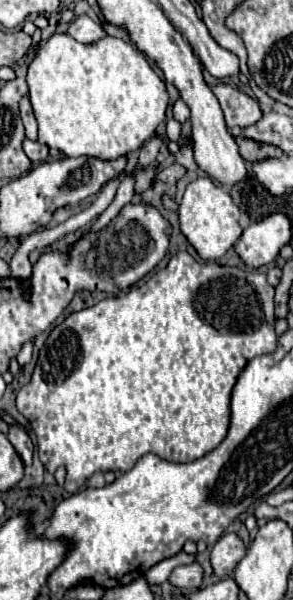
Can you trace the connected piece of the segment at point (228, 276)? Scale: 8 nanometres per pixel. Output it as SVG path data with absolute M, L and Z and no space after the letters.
M179 251L171 257L169 265L155 273L147 283L141 286L133 286L117 295L107 297L93 307L81 309L77 313L71 313L63 323L53 327L49 333L43 349L39 351L39 359L33 371L33 377L27 385L23 385L17 393L17 409L25 415L25 419L31 423L35 437L37 437L37 453L41 463L49 473L55 473L57 467L67 469L65 489L69 493L75 493L93 473L97 471L129 471L135 461L147 453L159 455L165 461L171 463L189 463L205 453L213 451L227 435L229 429L229 401L231 401L231 389L237 381L237 375L243 371L249 359L271 353L277 347L277 335L275 335L275 315L273 315L273 293L275 289L267 283L265 273L251 273L239 267L223 267L217 263L197 263L187 251Z

